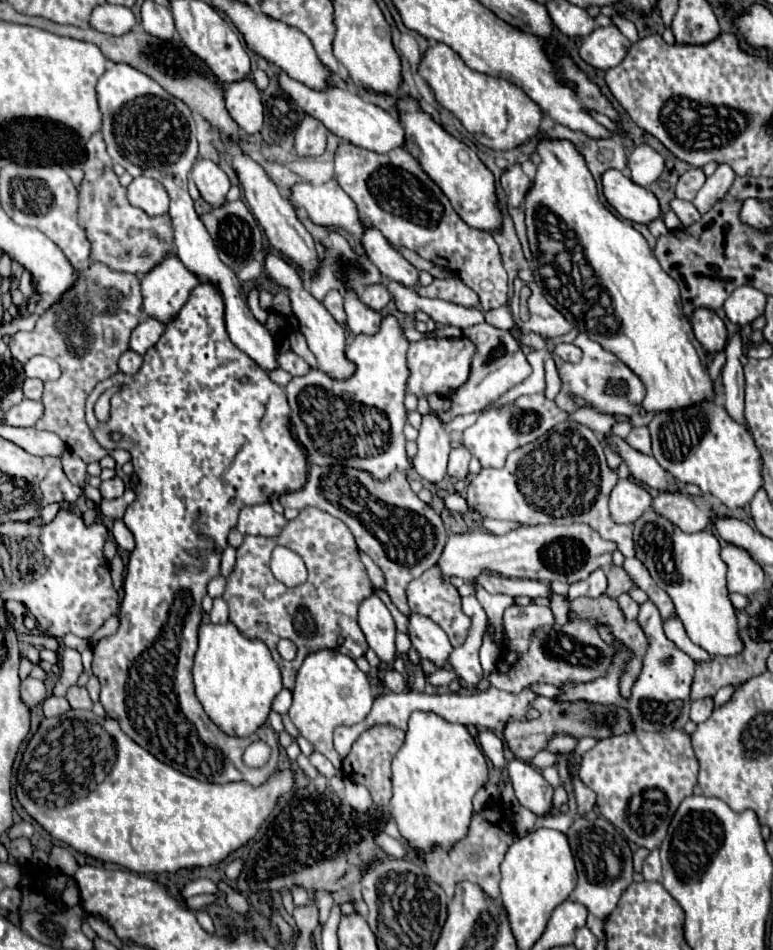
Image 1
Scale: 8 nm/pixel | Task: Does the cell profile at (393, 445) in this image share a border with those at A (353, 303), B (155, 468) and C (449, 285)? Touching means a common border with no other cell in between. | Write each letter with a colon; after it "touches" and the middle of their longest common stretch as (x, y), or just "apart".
A: touches (370, 334)
B: touches (292, 429)
C: apart

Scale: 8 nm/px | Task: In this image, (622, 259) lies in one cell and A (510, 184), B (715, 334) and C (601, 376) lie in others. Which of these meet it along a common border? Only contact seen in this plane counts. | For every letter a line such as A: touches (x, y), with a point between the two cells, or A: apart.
A: touches (527, 193)
B: touches (695, 336)
C: touches (621, 362)

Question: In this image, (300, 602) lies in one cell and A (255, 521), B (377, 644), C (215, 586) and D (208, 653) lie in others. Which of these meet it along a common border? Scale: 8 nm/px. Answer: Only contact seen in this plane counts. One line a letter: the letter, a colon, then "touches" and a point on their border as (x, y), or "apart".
A: touches (268, 536)
B: touches (357, 620)
C: touches (225, 587)
D: touches (267, 648)

